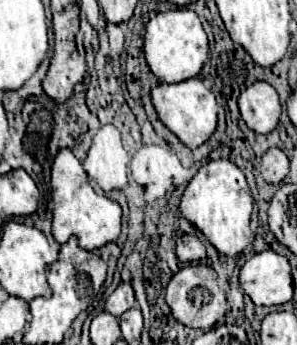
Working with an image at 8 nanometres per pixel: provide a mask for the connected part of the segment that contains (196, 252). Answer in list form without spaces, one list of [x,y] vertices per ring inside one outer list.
[[[181,234],[175,238],[177,258],[181,262],[208,263],[206,247],[195,234]]]

